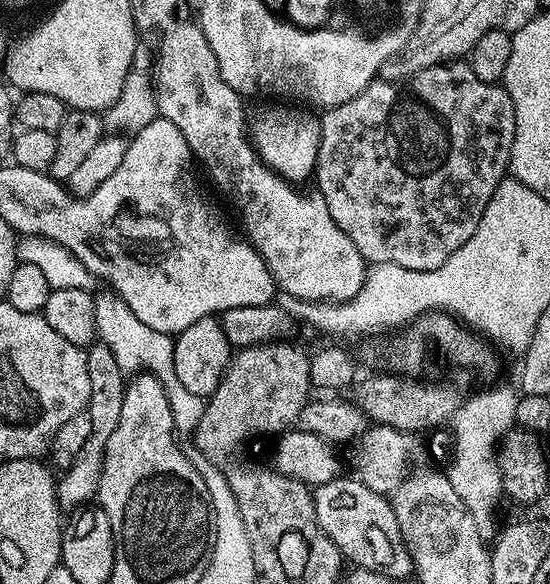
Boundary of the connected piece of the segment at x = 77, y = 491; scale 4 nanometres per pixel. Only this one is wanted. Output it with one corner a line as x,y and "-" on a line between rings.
96,341
86,348
86,353
89,369
89,401
85,413
89,417
89,425
93,425
93,433
89,433
81,453
77,453
77,461
73,461
73,465
58,476
57,494
60,508
63,509
67,507
78,509
90,504
98,496
105,445
109,445
109,437
113,429
117,429
117,421
121,421
121,405
125,402
127,379
121,365
117,365
117,357
113,357
113,349
109,349
101,341

